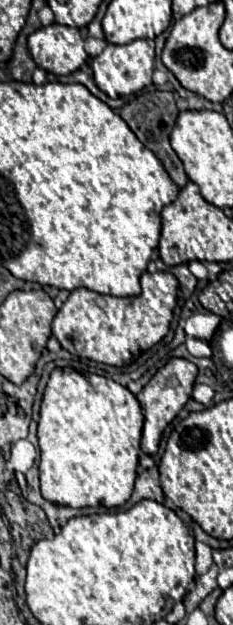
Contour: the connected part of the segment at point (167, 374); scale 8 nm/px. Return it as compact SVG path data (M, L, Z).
M170 359L158 373L150 379L150 383L142 389L138 395L138 401L144 411L144 433L142 433L142 451L150 457L158 453L158 443L162 439L164 429L170 425L170 421L184 409L188 399L192 397L194 389L194 379L198 375L198 367L192 361L186 359Z

